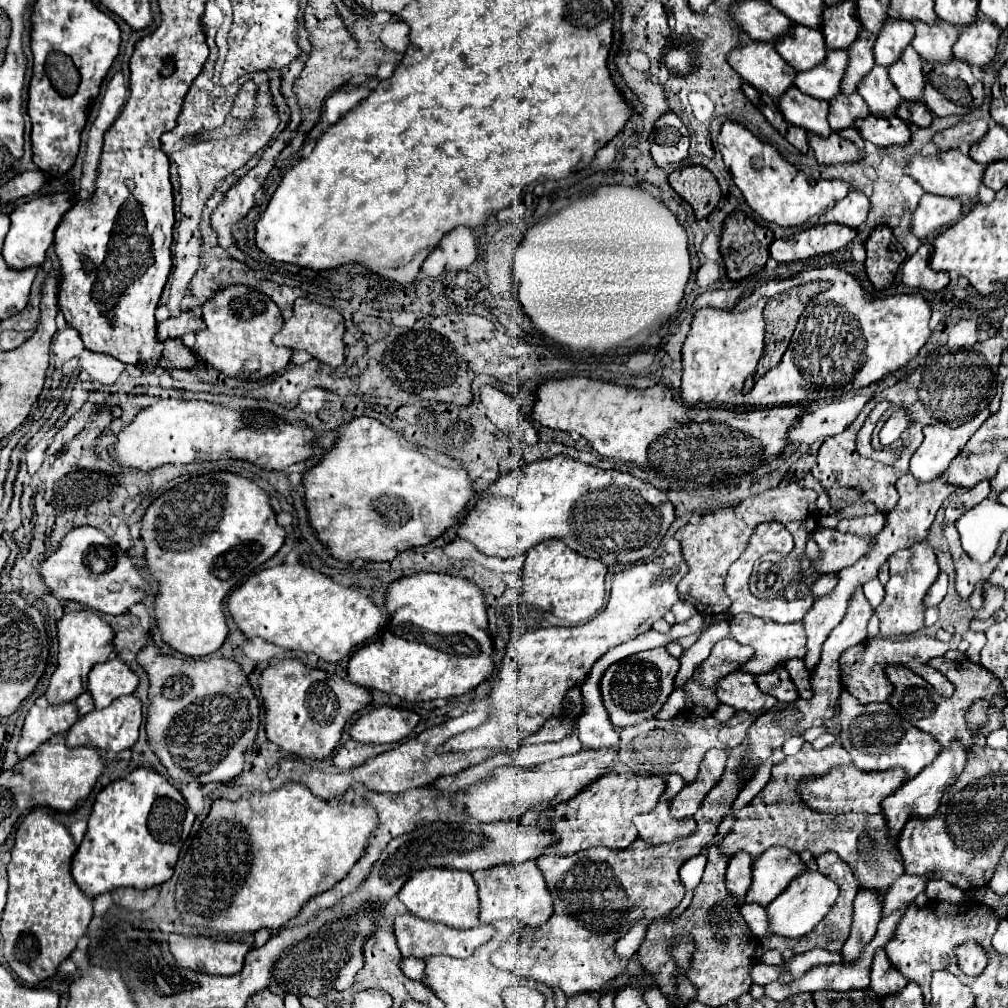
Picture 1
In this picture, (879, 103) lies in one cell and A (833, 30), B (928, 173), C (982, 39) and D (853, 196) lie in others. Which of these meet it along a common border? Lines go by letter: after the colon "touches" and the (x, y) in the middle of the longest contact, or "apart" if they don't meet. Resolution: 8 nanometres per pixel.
A: apart
B: apart
C: apart
D: apart

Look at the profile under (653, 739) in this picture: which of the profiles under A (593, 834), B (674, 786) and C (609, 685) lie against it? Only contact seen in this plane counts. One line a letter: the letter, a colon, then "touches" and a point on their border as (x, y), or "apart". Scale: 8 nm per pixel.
A: touches (645, 774)
B: touches (678, 774)
C: touches (638, 722)

